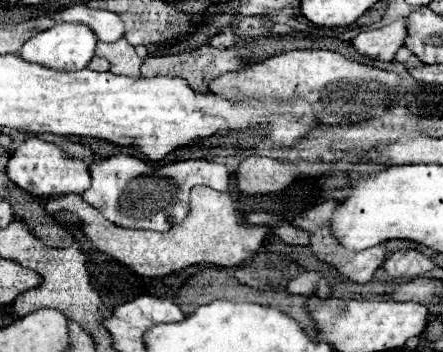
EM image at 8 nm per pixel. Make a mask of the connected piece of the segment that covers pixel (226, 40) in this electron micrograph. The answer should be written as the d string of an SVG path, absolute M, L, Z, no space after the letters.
M231 31L216 34L209 40L209 44L213 46L233 46L235 44L235 36Z

